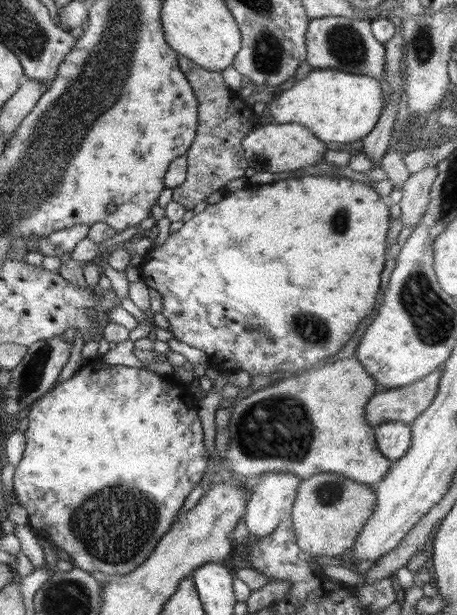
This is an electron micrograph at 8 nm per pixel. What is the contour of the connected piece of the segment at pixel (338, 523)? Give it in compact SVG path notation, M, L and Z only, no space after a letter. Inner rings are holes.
M318 473L300 480L290 519L294 525L297 545L314 557L345 556L352 549L367 520L371 518L373 506L374 490L338 473Z

